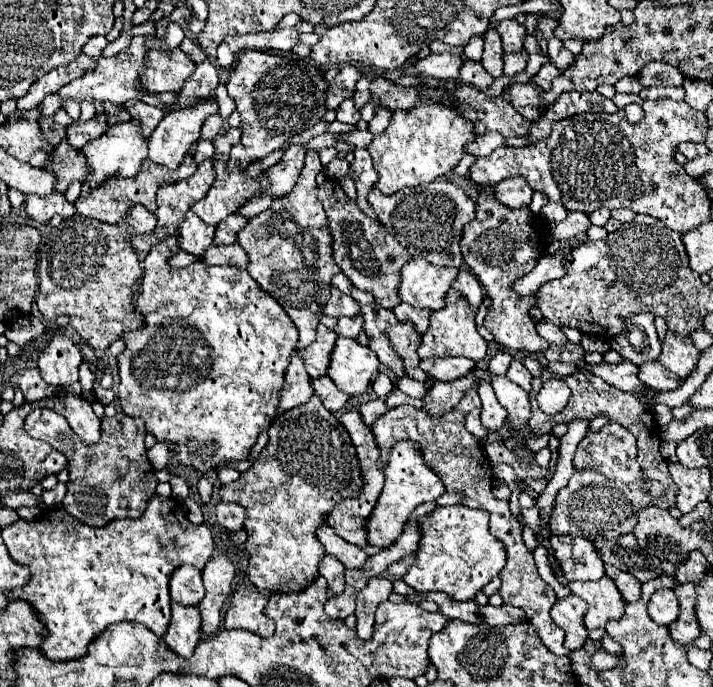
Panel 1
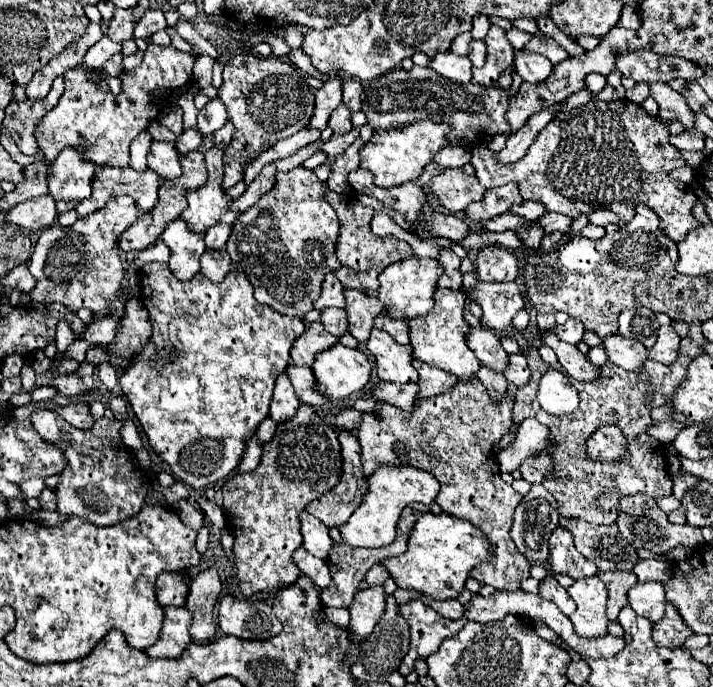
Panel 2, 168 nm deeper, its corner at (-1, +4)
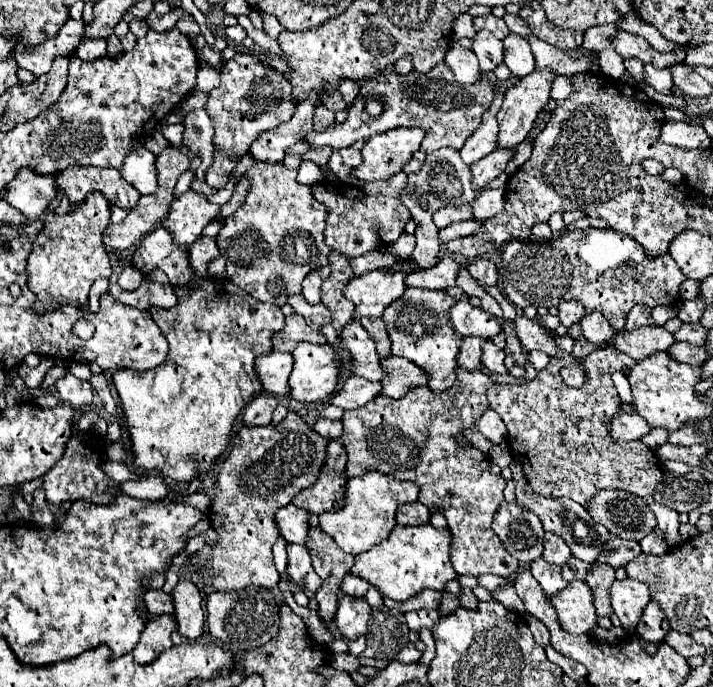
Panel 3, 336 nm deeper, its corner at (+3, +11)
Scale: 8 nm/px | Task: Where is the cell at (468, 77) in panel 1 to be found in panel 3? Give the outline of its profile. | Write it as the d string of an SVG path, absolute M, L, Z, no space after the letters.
M478 31L474 37L474 45L472 51L476 53L478 61L480 61L480 71L488 73L494 71L494 67L498 63L502 63L504 55L502 55L502 41L496 39L492 33L488 31Z

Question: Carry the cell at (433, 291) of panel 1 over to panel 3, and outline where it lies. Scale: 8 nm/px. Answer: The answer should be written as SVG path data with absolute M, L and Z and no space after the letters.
M404 265L400 273L368 273L352 277L344 287L344 297L354 303L352 319L360 317L382 317L384 309L400 297L406 289L406 275L412 271L412 265Z

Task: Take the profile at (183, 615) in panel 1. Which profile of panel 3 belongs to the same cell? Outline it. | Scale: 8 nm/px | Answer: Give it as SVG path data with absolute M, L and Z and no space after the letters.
M154 617L142 631L140 641L136 643L132 657L138 665L152 663L162 651L172 647L170 635L176 629L176 621L172 617Z

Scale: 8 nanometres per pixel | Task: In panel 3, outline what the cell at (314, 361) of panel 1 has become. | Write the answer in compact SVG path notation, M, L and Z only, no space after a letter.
M288 315L284 327L272 337L274 349L278 351L292 351L300 341L308 341L308 343L316 343L316 345L324 345L326 337L318 331L312 331L308 327L308 323L304 321L304 317L300 315Z

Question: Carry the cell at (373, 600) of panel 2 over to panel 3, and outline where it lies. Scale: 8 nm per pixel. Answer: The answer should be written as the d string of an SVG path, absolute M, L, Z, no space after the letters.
M344 597L338 601L338 611L334 617L334 623L346 641L354 641L358 635L366 633L366 623L370 617L370 607L366 599L352 601L350 597Z

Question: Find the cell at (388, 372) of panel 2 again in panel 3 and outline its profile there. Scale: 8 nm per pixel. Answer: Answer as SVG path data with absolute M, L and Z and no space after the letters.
M350 321L342 329L340 341L342 347L350 353L352 375L360 375L370 381L380 381L380 377L384 377L384 373L380 373L380 355L376 353L372 339L368 333L364 333L358 321Z

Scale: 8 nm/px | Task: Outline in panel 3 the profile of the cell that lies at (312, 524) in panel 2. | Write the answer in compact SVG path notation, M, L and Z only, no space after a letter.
M290 503L276 513L276 525L288 543L304 545L304 537L308 533L308 511Z

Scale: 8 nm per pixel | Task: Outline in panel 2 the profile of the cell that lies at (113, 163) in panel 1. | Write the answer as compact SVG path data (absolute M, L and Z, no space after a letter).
M68 146L52 162L52 180L48 180L48 194L56 200L84 200L92 194L94 174L98 164L84 158L84 148Z

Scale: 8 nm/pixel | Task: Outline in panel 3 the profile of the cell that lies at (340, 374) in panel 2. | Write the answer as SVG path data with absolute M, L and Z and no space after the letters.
M300 343L292 351L294 367L290 373L290 397L300 403L328 401L340 377L340 357L326 345Z

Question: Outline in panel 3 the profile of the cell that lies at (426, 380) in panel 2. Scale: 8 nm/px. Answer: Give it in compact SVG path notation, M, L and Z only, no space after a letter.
M388 357L380 361L380 367L384 371L384 377L380 379L382 395L386 397L402 397L408 389L414 389L416 385L424 385L424 371L410 361L404 361L400 357Z

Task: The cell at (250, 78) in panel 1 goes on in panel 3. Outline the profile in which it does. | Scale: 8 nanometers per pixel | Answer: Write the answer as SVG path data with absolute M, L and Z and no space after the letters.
M238 53L226 61L222 65L220 85L210 91L208 103L204 107L214 123L214 155L212 165L206 169L206 185L212 189L222 189L228 183L238 159L246 155L258 133L290 121L294 107L296 103L292 101L292 85L288 85L288 79L282 73L266 69L254 55Z

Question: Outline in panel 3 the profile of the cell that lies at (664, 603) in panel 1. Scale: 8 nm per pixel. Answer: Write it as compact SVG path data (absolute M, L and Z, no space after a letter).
M622 579L622 581L612 583L610 601L612 601L614 613L622 621L622 627L626 631L630 631L636 627L636 621L640 619L644 605L648 605L650 593L644 583L638 583L632 579Z

